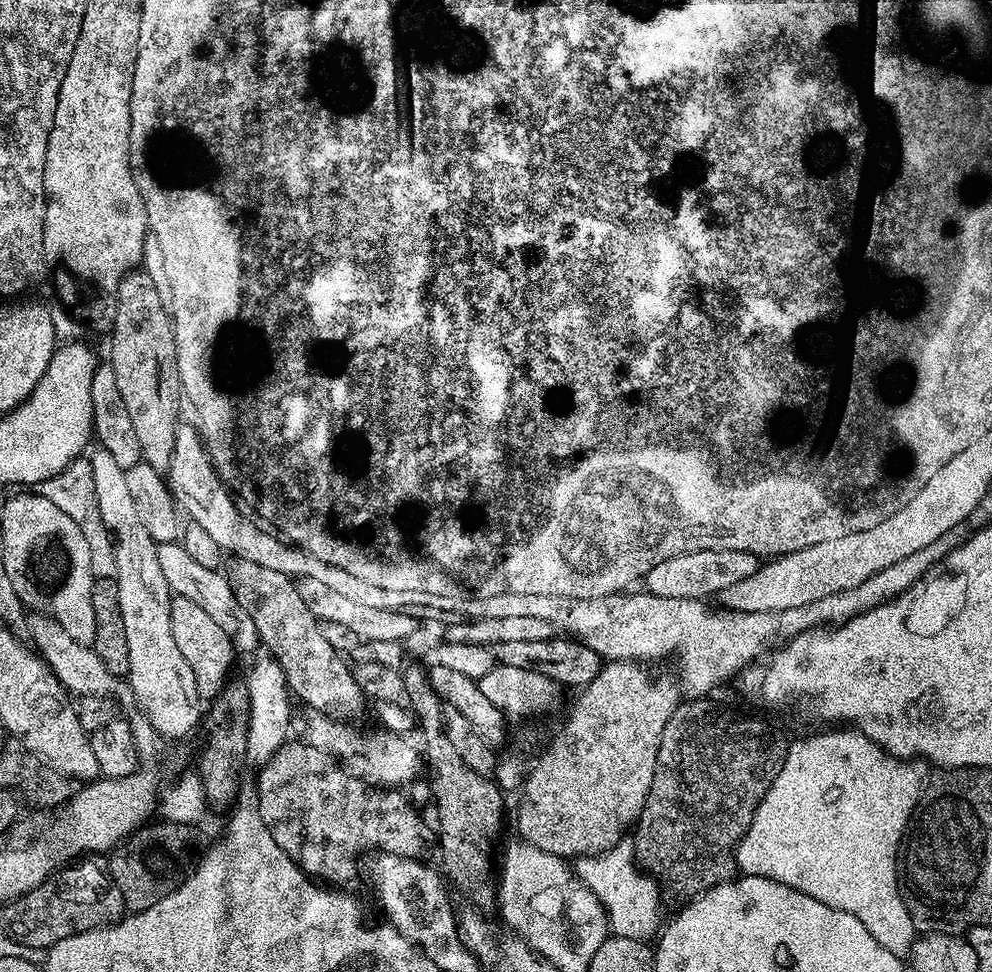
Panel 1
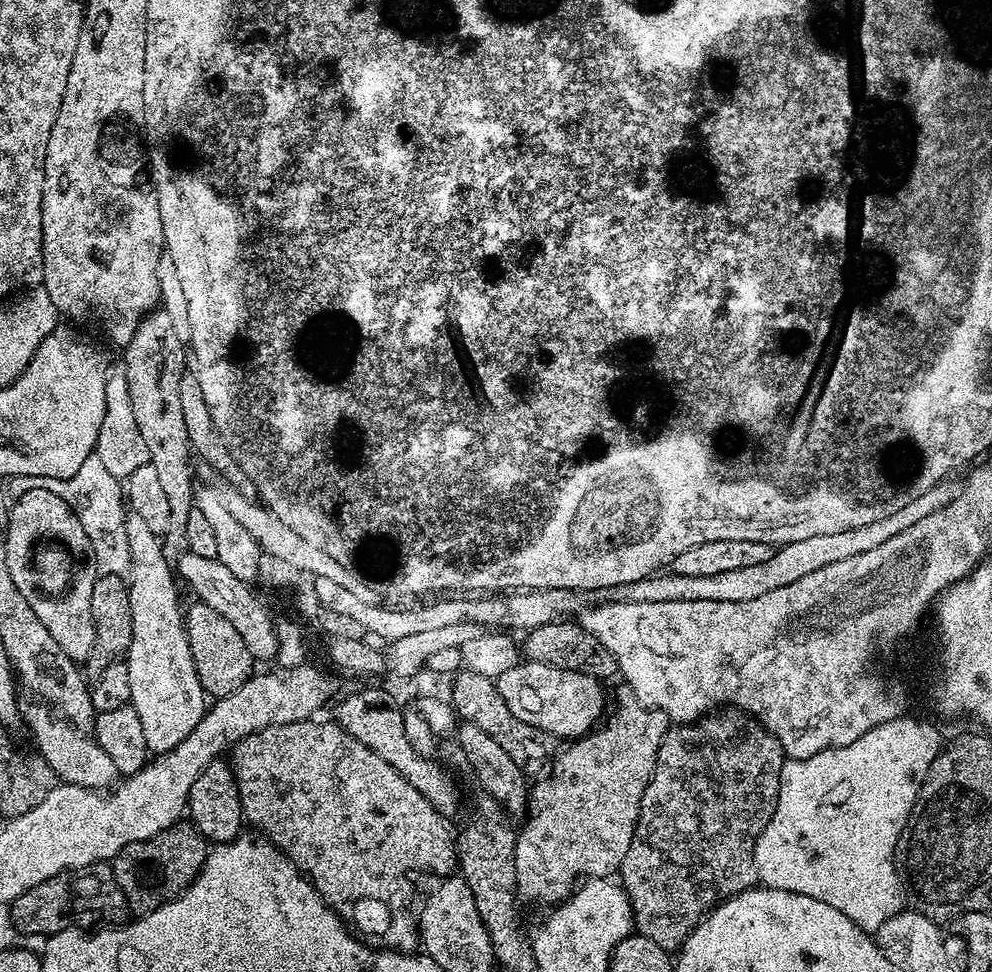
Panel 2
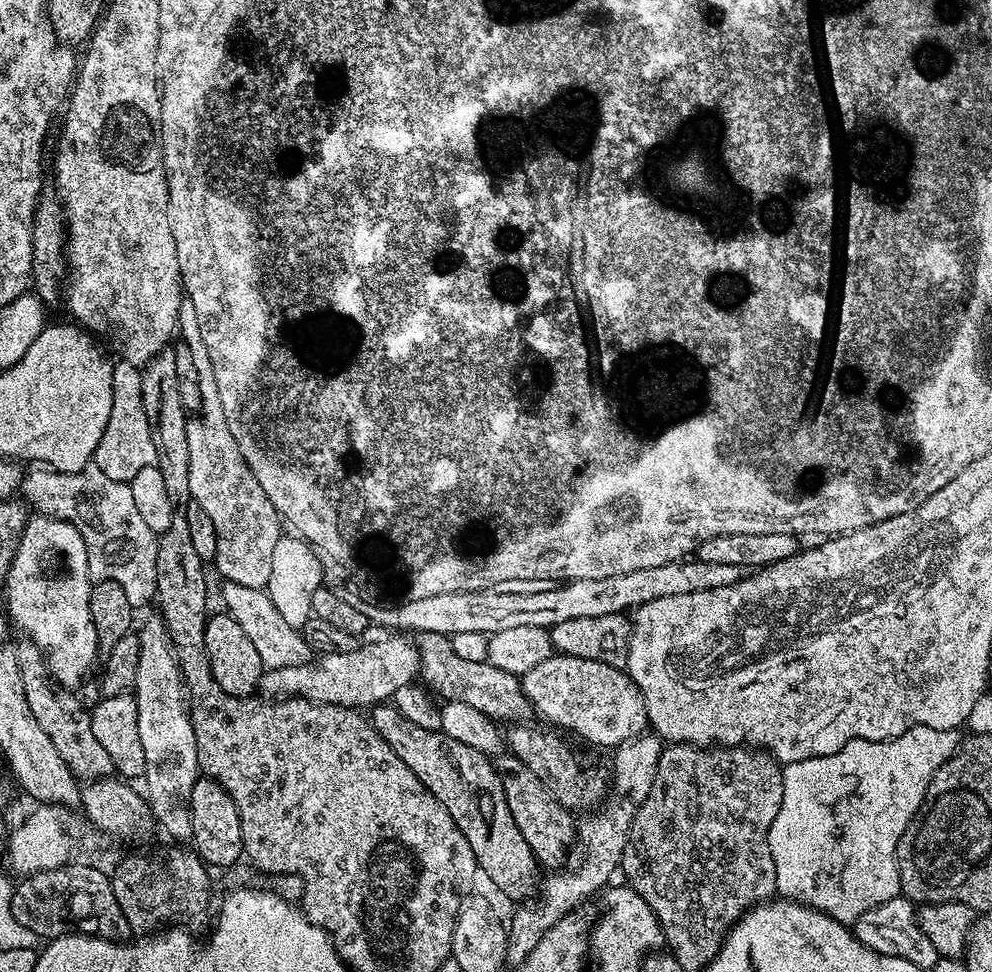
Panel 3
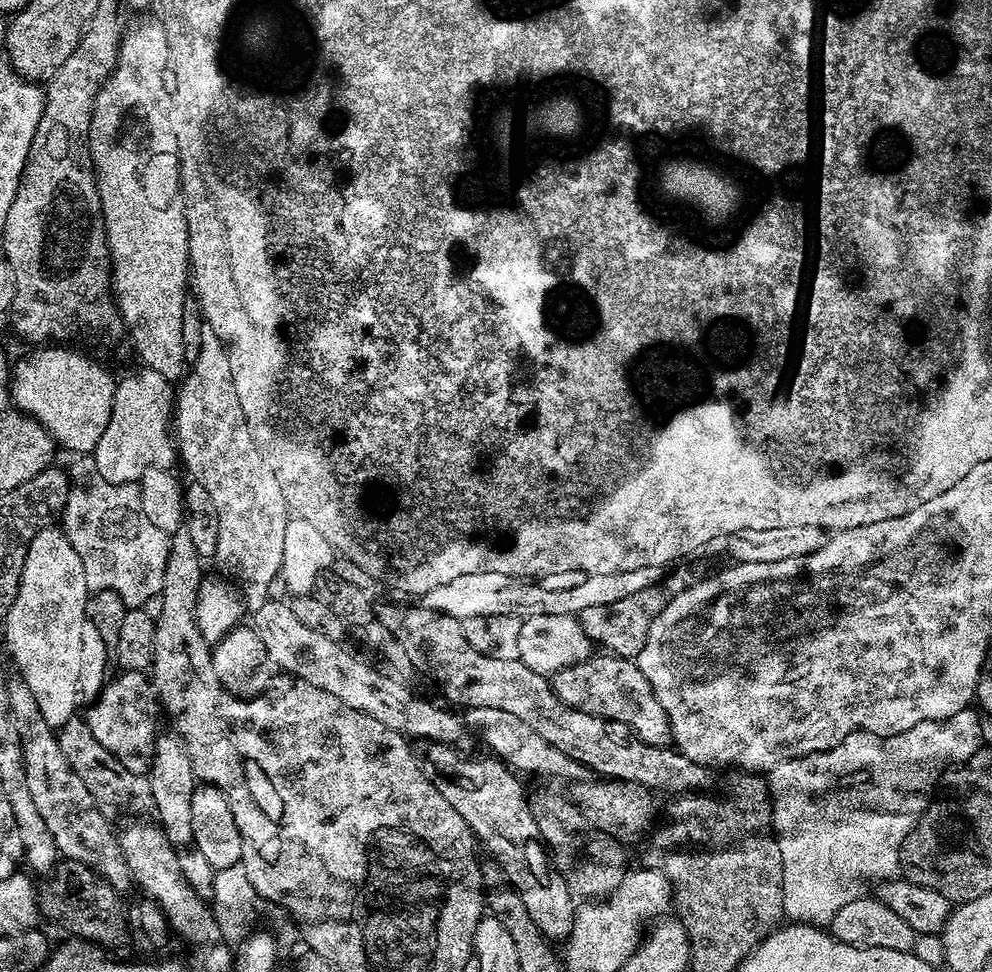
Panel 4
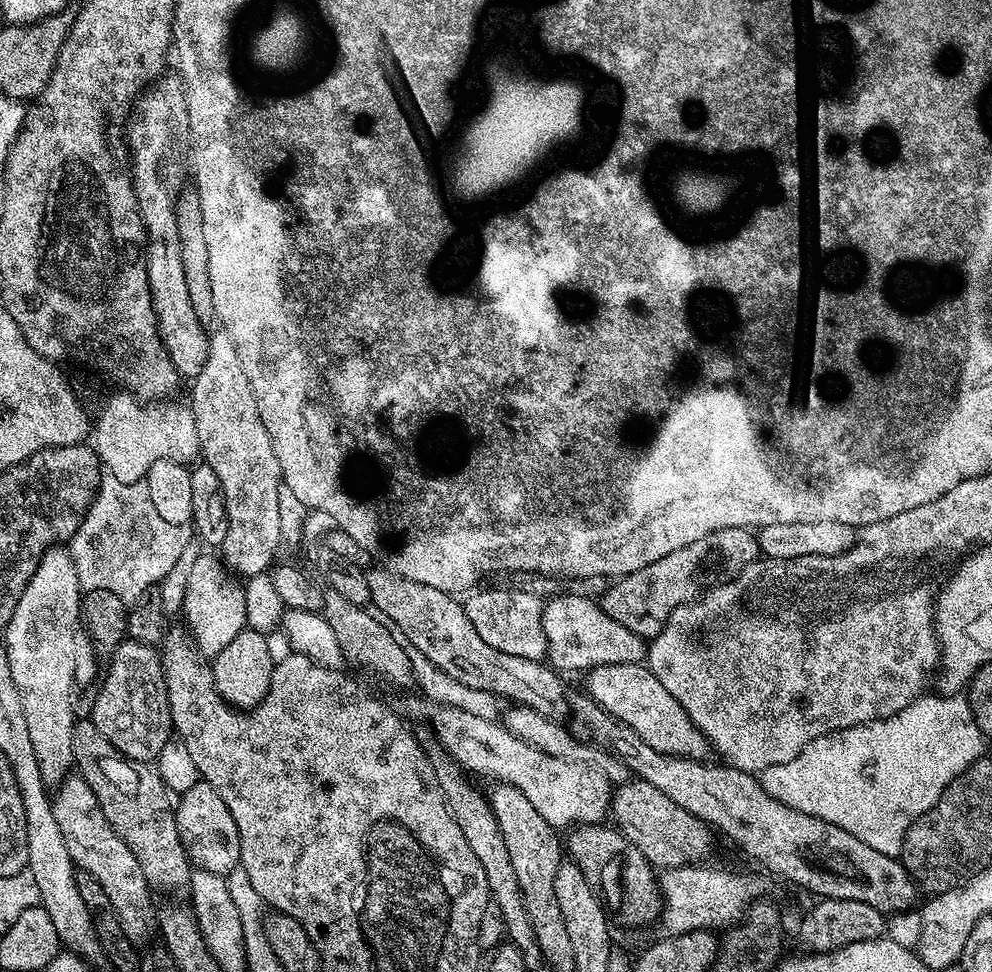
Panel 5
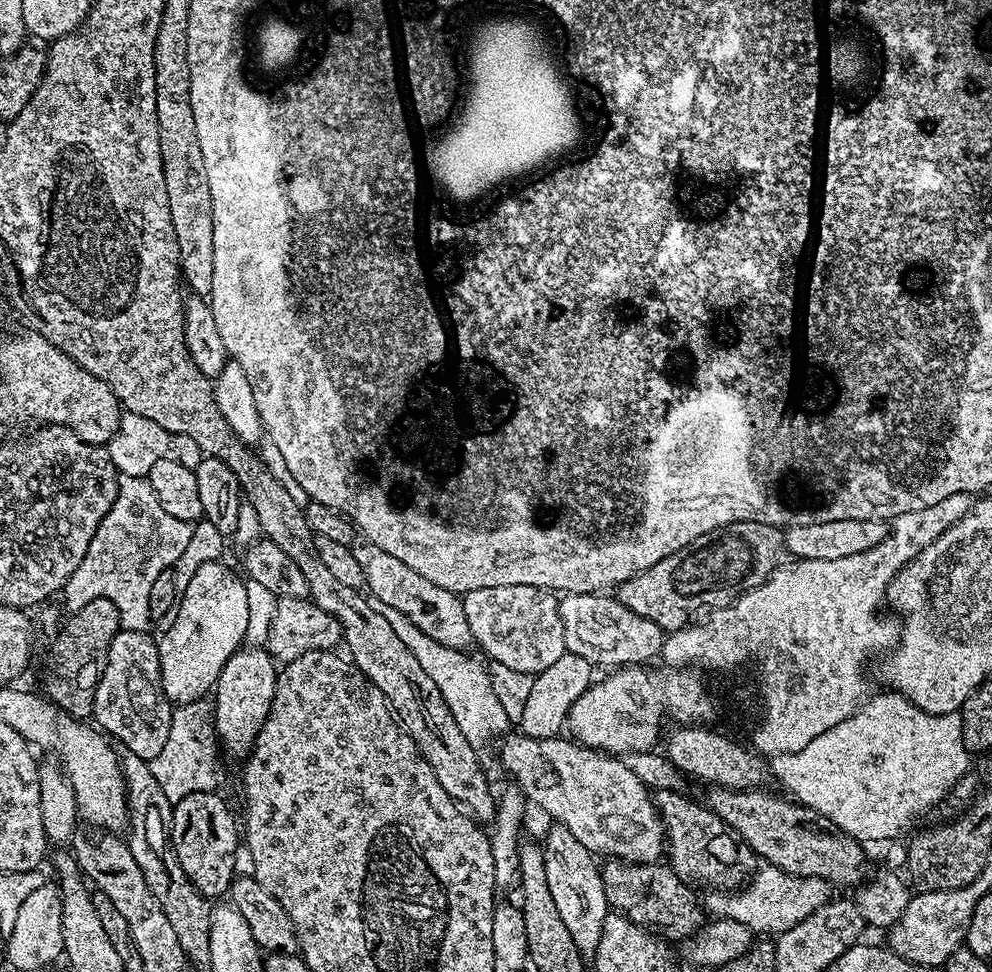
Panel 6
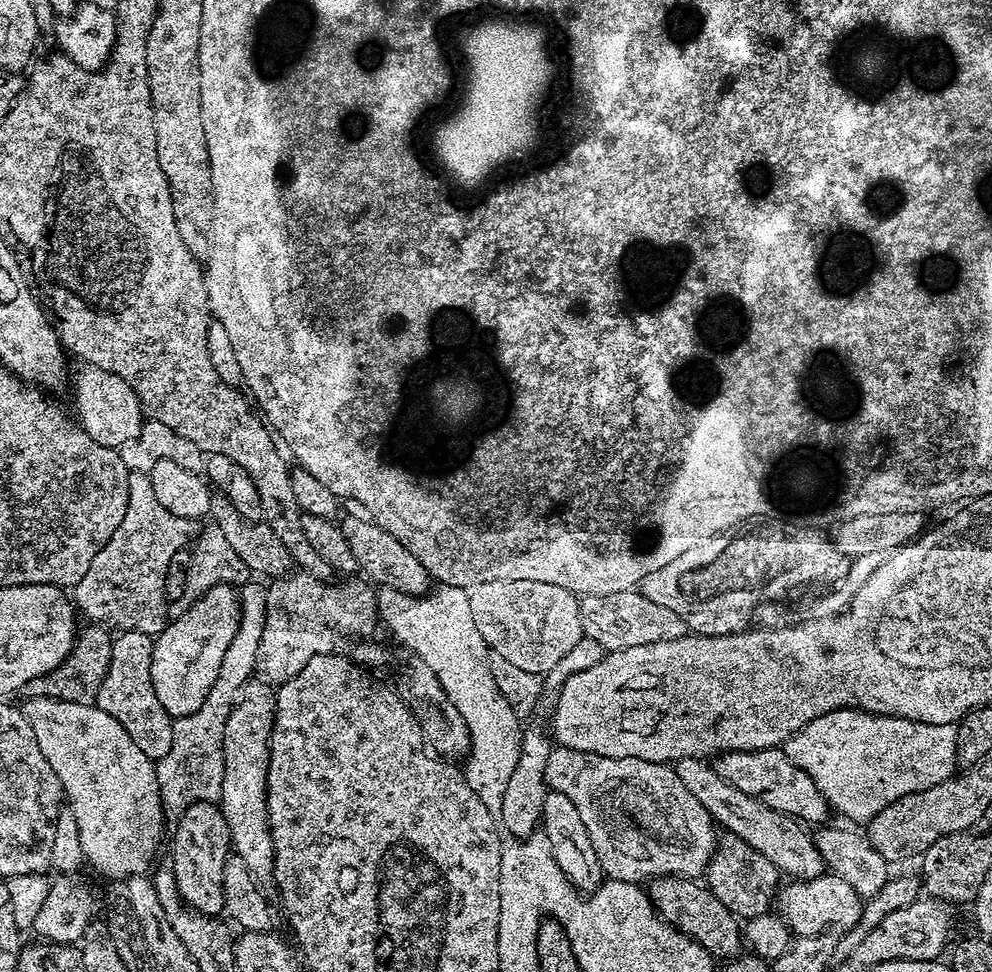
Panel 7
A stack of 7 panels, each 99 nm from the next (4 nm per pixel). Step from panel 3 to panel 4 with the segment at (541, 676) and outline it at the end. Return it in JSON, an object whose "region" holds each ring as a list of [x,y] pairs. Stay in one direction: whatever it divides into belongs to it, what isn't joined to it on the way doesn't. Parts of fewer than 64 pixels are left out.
{"region":[[[593,654],[588,659],[566,666],[551,677],[552,688],[567,708],[577,708],[586,714],[601,716],[604,720],[622,722],[641,740],[650,746],[665,747],[672,731],[668,725],[662,702],[654,698],[646,674],[637,666],[635,659],[611,654]]]}

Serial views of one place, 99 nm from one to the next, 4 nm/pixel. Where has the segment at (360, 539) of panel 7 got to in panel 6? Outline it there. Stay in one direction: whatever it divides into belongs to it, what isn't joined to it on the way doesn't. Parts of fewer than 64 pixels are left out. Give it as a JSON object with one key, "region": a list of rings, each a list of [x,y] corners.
{"region":[[[360,542],[360,545],[355,545],[354,551],[372,600],[381,600],[386,602],[386,606],[394,606],[394,610],[398,610],[398,614],[406,614],[406,618],[410,618],[410,622],[414,622],[422,634],[434,638],[434,642],[442,646],[464,650],[469,647],[467,644],[473,643],[463,602],[457,593],[434,586],[430,578],[422,578],[422,574],[410,570],[406,562],[394,558],[394,554],[386,554],[386,550],[378,546]]]}

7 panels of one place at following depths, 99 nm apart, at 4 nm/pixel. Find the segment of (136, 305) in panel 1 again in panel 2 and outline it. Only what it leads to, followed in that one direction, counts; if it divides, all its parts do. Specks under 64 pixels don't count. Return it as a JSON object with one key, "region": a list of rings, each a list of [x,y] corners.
{"region":[[[156,310],[145,316],[140,324],[140,329],[134,334],[134,338],[123,349],[124,361],[122,367],[130,382],[130,402],[134,406],[134,422],[138,422],[138,430],[142,433],[142,439],[146,441],[148,451],[148,463],[154,466],[158,479],[166,493],[166,499],[170,506],[170,526],[164,531],[162,543],[164,545],[164,557],[169,562],[179,561],[180,555],[188,551],[186,542],[186,514],[194,507],[194,491],[192,492],[192,460],[194,453],[188,444],[186,434],[186,421],[182,419],[182,405],[178,394],[180,377],[186,371],[184,365],[184,352],[186,356],[186,343],[178,338],[174,325],[170,322],[170,315],[164,310]]]}

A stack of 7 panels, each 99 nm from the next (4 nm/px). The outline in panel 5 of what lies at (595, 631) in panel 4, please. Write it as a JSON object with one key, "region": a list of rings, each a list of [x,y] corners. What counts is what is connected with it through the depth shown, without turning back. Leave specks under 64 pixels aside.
{"region":[[[746,528],[714,530],[714,534],[706,534],[706,538],[698,538],[698,542],[690,542],[690,546],[682,546],[682,550],[674,550],[674,554],[666,554],[666,558],[658,558],[658,562],[650,562],[650,566],[642,566],[642,570],[634,570],[634,574],[609,583],[612,585],[605,590],[604,597],[599,597],[598,603],[601,610],[614,622],[626,626],[626,630],[651,638],[660,633],[680,604],[699,600],[705,592],[730,582],[759,556],[760,541],[755,531]]]}

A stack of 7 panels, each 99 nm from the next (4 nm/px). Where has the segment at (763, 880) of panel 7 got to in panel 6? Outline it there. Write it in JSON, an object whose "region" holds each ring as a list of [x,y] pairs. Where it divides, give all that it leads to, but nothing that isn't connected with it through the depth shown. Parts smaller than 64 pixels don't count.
{"region":[[[658,789],[654,792],[656,809],[664,821],[666,829],[666,860],[673,870],[685,880],[696,884],[709,884],[712,890],[735,890],[751,877],[758,864],[758,857],[718,814],[714,814],[703,803],[695,804],[683,791],[674,789]]]}

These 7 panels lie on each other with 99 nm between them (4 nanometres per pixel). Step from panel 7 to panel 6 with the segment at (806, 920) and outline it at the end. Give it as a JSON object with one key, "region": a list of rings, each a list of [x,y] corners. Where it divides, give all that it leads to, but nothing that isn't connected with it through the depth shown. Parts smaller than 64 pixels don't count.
{"region":[[[761,863],[743,886],[732,890],[712,890],[702,904],[713,917],[742,922],[753,934],[779,934],[802,922],[830,899],[828,881],[817,876],[795,876],[773,864]]]}

